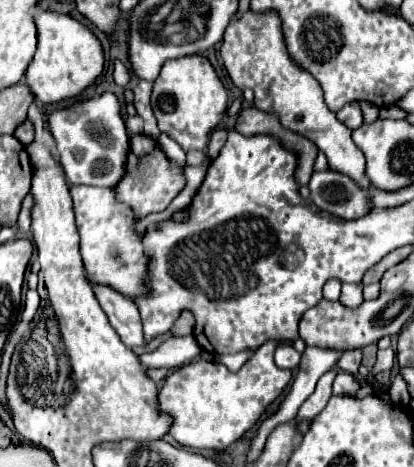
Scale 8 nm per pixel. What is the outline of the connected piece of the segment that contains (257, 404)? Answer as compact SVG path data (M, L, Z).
M267 340L261 344L239 372L229 372L223 364L201 358L173 370L165 378L165 386L159 390L159 410L173 418L167 434L181 446L211 450L225 450L231 442L239 440L259 422L267 404L283 392L293 376L289 370L275 366L273 352L277 346L279 340Z

